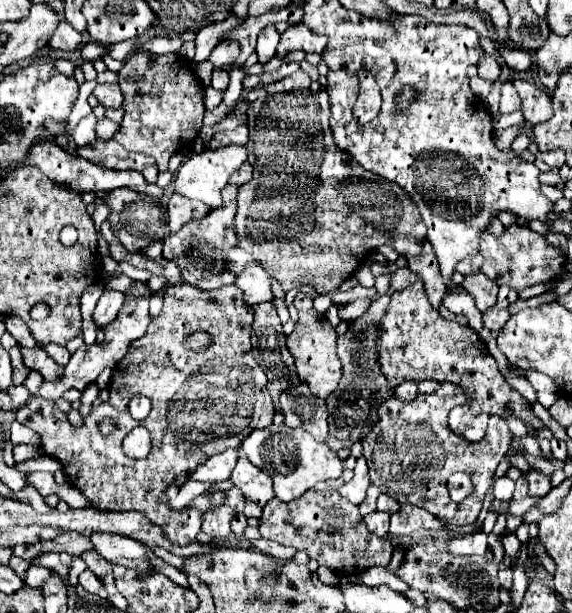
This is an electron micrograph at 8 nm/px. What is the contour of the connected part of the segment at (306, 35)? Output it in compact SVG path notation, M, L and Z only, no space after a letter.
M299 22L299 24L291 24L281 34L281 42L277 46L277 54L285 56L287 52L293 52L293 50L321 54L325 50L325 46L327 46L327 38L323 34L313 34L303 22Z

